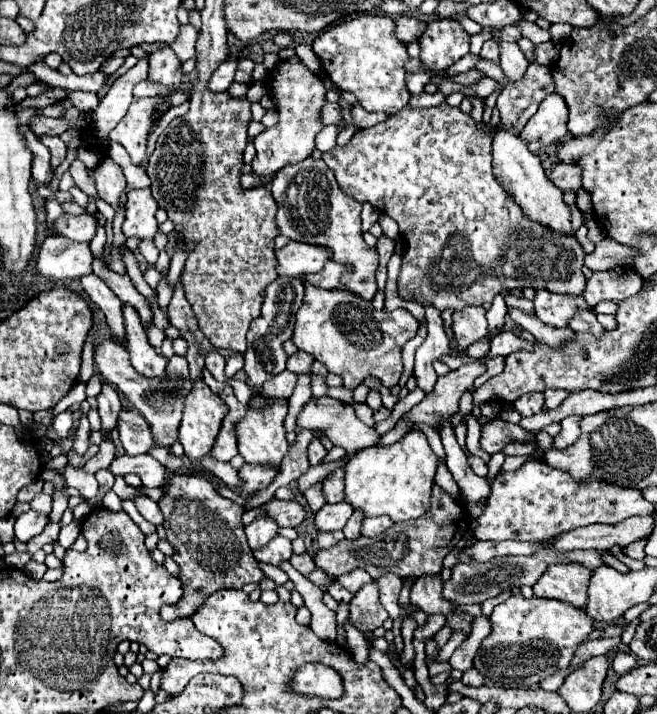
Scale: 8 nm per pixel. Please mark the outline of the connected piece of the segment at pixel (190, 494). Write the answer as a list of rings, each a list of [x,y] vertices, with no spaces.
[[[183,472],[171,474],[165,494],[157,504],[165,516],[163,526],[167,530],[167,540],[173,546],[173,560],[179,566],[177,578],[185,586],[177,604],[163,604],[161,618],[165,622],[193,616],[217,590],[243,588],[249,582],[261,582],[265,578],[243,532],[243,506],[223,498],[207,478]]]

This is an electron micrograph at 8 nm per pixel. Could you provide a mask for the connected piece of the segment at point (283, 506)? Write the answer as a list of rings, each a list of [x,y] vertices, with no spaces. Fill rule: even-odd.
[[[277,498],[261,508],[247,510],[243,514],[243,522],[249,524],[259,514],[271,514],[279,526],[293,526],[293,528],[305,520],[305,508],[299,502],[285,502],[285,500],[277,500]]]

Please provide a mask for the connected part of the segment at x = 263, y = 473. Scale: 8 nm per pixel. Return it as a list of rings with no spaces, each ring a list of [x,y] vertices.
[[[245,464],[241,470],[239,470],[239,476],[243,480],[243,486],[239,488],[241,494],[253,494],[257,490],[263,490],[267,488],[273,478],[277,476],[279,468],[277,466],[253,466],[253,464]]]

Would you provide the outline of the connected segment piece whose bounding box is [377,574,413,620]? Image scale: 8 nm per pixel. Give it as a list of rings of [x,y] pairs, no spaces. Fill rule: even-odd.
[[[385,574],[383,578],[377,580],[377,584],[379,584],[379,590],[381,590],[381,596],[379,596],[379,598],[381,598],[381,604],[383,604],[385,610],[389,612],[391,620],[395,620],[395,618],[405,618],[405,616],[413,614],[411,610],[401,608],[399,602],[397,602],[399,592],[401,592],[401,588],[403,588],[403,578],[399,578],[397,574]]]

